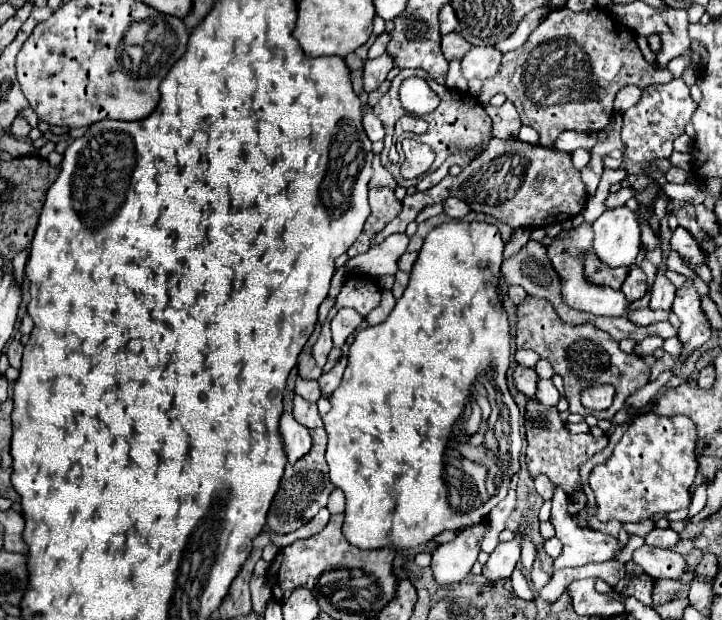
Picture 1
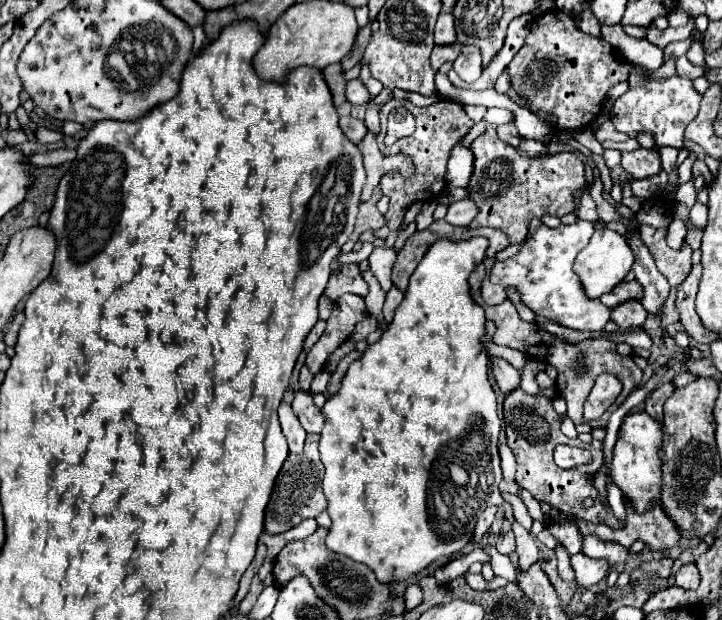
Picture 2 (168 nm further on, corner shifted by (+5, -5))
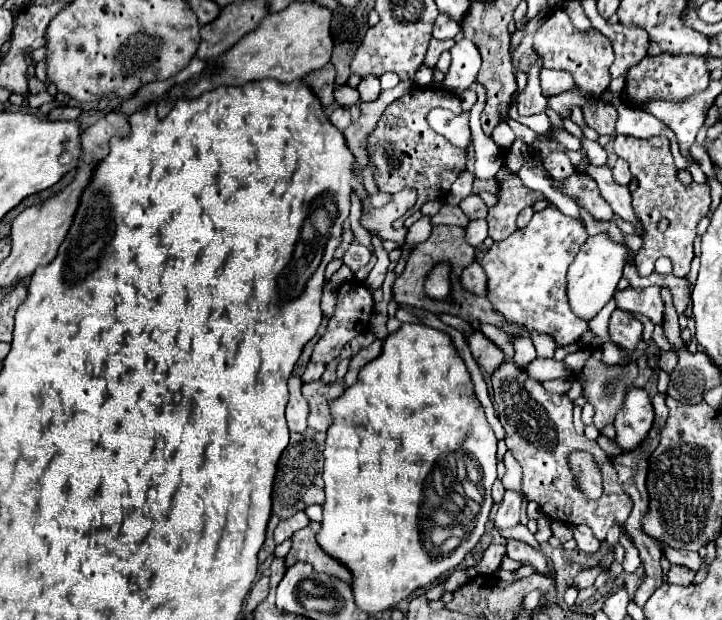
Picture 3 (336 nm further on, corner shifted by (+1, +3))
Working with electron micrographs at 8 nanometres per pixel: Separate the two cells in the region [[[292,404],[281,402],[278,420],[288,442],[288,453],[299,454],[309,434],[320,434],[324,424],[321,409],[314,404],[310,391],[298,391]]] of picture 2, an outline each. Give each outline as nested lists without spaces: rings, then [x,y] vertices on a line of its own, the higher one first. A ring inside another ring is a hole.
[[[298,391],[294,394],[292,409],[299,419],[305,433],[320,434],[324,424],[324,416],[321,409],[314,404],[310,391]]]
[[[283,401],[280,403],[278,420],[288,442],[288,453],[299,454],[303,452],[307,433],[294,414],[292,404],[286,404]]]

